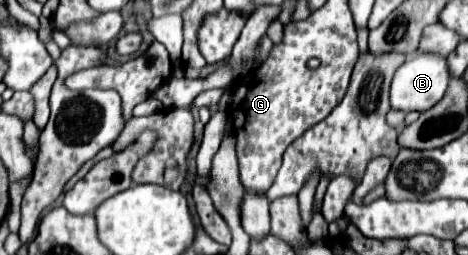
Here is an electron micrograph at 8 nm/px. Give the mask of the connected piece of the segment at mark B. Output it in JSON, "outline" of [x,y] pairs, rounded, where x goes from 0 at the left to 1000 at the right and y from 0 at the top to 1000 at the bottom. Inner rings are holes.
{"outline":[[[891,212],[882,227],[874,227],[865,243],[865,259],[857,259],[840,306],[835,329],[835,424],[840,431],[861,431],[861,439],[878,439],[878,431],[917,431],[921,416],[929,416],[959,329],[959,267],[955,267],[955,235],[934,220],[934,212]]]}

